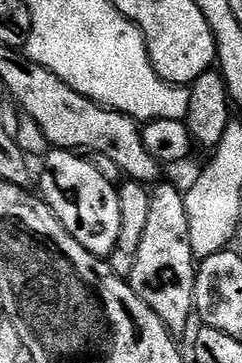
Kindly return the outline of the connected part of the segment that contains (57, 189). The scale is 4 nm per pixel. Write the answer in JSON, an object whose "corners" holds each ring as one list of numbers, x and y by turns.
{"corners":[[51,148,45,157,46,162,42,165,42,190,40,190,42,200,56,215,56,219,64,223,68,235,72,235,76,243,80,243,80,247,92,251,92,255,97,257,109,258,110,252,118,246,118,236,122,230,120,227,120,199,115,182,104,179,104,175,100,175,100,171,96,171,96,167,92,167,85,156,69,149]]}

